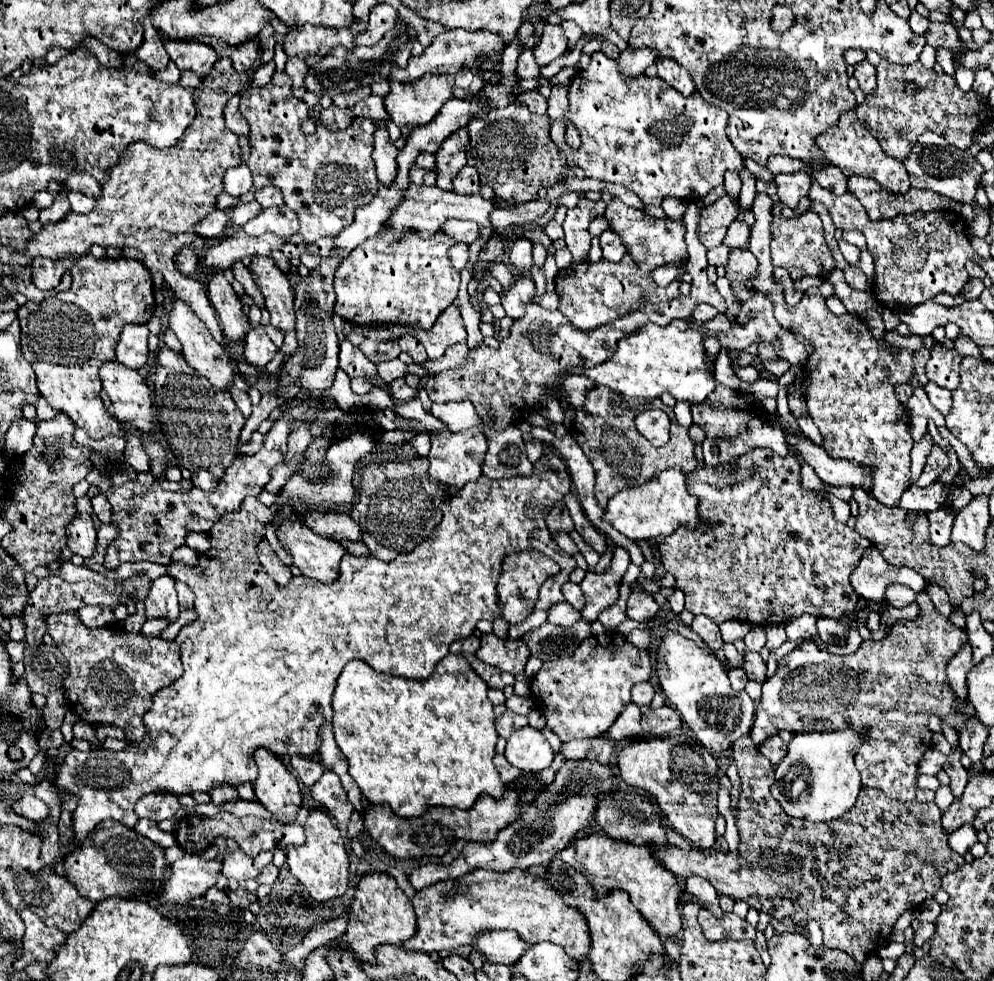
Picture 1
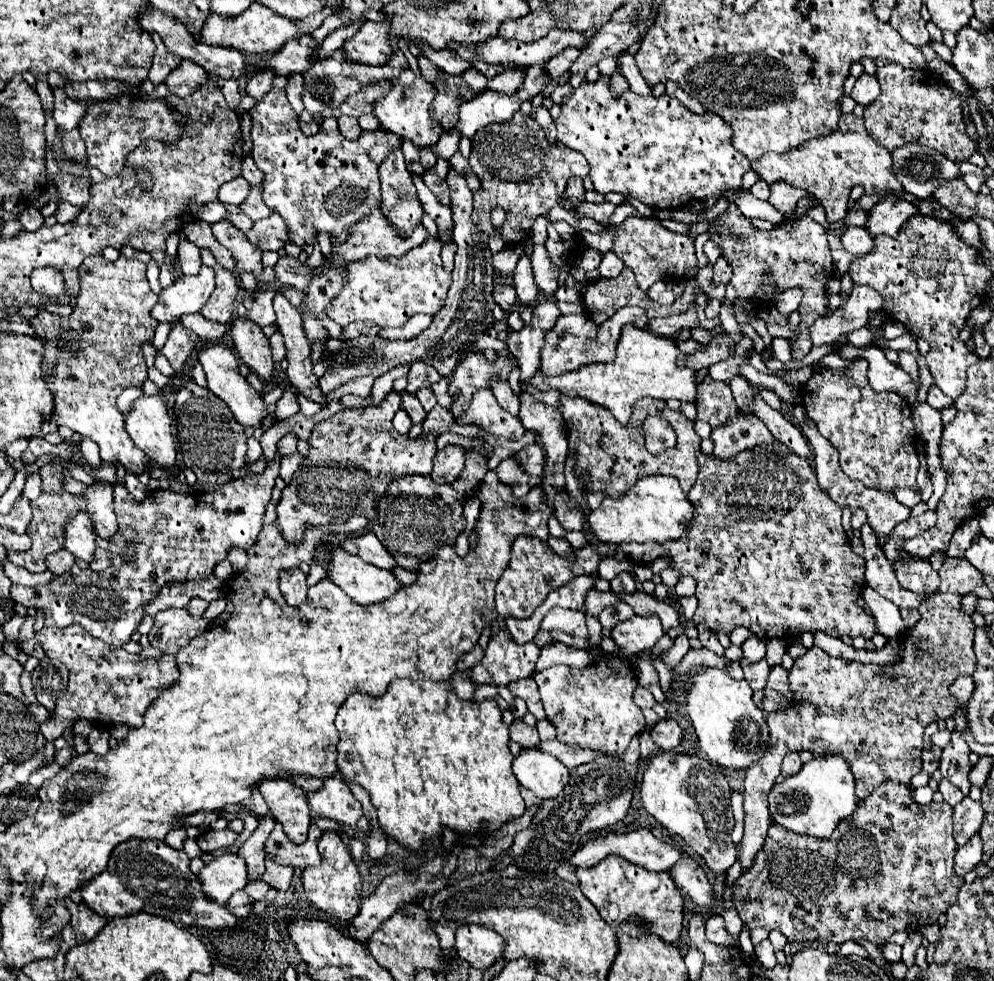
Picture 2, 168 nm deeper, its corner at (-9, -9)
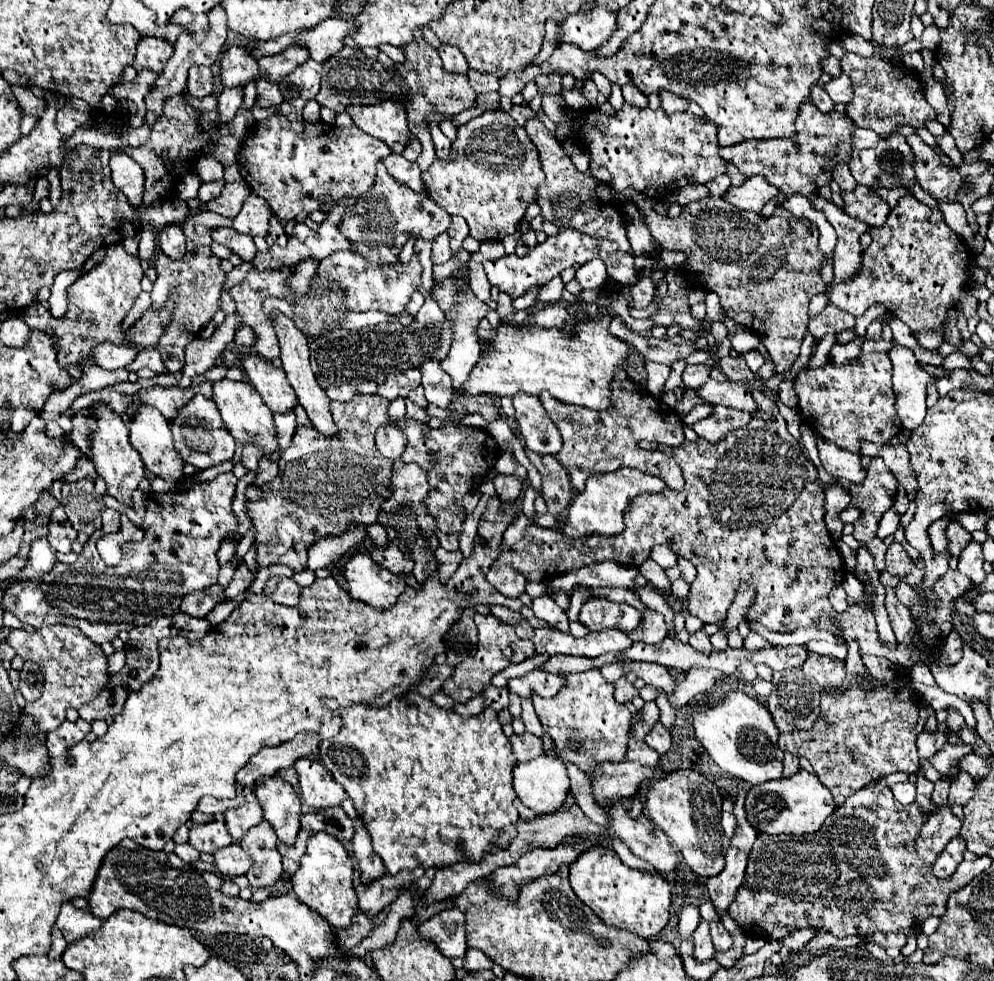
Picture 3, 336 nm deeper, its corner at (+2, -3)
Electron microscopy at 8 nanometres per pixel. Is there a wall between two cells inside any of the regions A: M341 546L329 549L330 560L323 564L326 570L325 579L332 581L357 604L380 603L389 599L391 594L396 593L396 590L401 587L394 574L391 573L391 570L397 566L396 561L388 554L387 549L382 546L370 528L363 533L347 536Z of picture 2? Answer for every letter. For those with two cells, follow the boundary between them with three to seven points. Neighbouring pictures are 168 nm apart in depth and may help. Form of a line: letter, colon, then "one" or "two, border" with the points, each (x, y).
A: two, border (340, 547), (375, 566), (390, 570)

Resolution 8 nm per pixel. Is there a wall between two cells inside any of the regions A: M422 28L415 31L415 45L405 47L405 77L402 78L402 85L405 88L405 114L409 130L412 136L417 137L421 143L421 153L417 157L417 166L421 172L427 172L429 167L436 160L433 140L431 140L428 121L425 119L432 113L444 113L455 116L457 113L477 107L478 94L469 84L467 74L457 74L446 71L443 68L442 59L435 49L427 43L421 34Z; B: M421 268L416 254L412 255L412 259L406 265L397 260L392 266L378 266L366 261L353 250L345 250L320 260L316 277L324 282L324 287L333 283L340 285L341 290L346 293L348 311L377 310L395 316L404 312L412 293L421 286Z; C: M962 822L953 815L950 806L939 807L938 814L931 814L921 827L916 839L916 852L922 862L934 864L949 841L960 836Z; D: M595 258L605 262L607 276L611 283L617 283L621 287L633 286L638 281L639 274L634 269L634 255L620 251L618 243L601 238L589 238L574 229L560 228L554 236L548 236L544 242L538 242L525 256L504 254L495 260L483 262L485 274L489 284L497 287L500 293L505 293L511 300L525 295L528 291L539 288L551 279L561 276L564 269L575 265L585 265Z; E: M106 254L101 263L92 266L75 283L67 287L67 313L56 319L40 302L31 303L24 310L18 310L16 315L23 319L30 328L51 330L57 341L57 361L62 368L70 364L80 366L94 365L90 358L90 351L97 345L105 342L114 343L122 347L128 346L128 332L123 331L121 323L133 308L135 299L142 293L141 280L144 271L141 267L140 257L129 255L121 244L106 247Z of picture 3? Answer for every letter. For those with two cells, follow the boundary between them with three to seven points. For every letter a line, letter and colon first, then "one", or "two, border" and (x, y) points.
A: one
B: one
C: one
D: one
E: one

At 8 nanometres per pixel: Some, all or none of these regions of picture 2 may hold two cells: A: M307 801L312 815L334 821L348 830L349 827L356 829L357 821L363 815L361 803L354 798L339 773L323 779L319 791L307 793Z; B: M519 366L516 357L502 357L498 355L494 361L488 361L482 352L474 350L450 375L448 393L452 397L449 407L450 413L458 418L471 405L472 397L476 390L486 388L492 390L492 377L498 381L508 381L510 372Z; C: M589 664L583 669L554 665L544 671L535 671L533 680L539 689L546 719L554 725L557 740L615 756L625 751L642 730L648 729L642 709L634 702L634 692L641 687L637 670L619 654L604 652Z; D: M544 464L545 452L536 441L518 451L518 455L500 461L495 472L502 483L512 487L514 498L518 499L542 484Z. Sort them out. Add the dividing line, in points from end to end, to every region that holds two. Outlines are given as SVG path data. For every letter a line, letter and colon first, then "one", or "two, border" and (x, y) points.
A: one
B: one
C: one
D: two, border (518, 455), (518, 461), (526, 471), (542, 476)

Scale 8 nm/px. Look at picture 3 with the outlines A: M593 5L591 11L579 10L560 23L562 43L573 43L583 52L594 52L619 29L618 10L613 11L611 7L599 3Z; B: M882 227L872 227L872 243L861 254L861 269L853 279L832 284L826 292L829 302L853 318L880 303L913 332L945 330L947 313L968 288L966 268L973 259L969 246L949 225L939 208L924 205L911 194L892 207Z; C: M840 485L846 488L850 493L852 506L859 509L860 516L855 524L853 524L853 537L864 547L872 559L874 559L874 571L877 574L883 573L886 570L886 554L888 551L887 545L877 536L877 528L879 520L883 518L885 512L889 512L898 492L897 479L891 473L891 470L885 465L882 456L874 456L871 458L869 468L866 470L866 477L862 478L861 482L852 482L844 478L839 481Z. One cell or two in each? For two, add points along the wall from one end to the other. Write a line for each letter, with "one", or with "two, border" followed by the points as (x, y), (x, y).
A: one
B: one
C: one

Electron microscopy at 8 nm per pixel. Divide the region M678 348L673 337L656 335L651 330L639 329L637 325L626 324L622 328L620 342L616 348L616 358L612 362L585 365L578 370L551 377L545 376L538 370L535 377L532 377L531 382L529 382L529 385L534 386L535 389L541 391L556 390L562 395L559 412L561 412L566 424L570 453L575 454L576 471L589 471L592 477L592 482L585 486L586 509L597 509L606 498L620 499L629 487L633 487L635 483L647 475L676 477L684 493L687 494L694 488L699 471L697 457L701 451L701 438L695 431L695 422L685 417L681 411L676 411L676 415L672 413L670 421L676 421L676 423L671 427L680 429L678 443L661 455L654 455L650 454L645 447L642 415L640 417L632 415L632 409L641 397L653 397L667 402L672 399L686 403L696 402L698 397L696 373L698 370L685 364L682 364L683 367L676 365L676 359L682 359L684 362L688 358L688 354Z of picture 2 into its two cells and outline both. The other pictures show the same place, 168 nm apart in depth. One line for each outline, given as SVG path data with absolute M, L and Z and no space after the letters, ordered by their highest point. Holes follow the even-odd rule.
M626 324L622 328L620 342L616 348L616 358L612 362L585 365L578 370L551 377L545 376L538 370L529 385L541 391L559 391L562 396L583 397L587 401L609 409L613 417L625 426L631 421L632 409L641 397L653 397L667 402L672 399L686 403L696 402L698 370L685 364L682 364L683 367L676 365L676 359L682 359L684 362L688 358L688 354L678 348L673 337L656 335L651 330Z
M562 396L559 412L566 424L570 453L575 454L576 471L589 471L592 482L585 486L586 509L600 507L604 499L620 499L629 487L647 475L676 477L684 493L694 488L698 476L698 460L701 438L695 431L695 422L681 411L672 413L670 421L676 421L671 427L680 429L680 438L675 447L661 455L650 454L645 447L645 435L642 427L642 415L632 415L628 425L621 425L609 409L587 401L583 397Z

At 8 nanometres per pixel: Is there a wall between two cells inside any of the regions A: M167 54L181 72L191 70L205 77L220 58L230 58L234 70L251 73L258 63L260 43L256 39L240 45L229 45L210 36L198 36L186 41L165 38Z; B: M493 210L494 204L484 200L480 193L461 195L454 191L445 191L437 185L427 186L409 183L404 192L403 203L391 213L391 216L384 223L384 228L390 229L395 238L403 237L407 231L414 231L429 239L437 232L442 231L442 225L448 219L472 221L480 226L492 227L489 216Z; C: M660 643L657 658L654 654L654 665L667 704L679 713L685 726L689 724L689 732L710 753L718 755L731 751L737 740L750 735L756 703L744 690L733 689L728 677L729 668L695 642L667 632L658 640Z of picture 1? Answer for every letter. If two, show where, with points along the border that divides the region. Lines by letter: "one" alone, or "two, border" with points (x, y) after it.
A: two, border (189, 40), (195, 40), (208, 45), (219, 58)
B: one
C: one

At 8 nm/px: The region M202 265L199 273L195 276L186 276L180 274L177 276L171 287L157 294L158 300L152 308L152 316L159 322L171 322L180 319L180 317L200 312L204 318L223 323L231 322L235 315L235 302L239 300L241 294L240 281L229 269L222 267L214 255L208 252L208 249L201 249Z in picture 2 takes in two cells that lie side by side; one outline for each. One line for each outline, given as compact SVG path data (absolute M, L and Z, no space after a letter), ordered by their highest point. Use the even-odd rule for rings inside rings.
M201 249L201 260L215 272L216 290L199 312L206 319L227 324L235 315L235 302L240 297L236 295L241 294L240 281L229 269L222 267L208 249Z
M202 264L197 275L180 274L171 287L162 288L151 310L152 316L159 322L171 322L184 315L197 313L208 302L214 290L215 272Z

